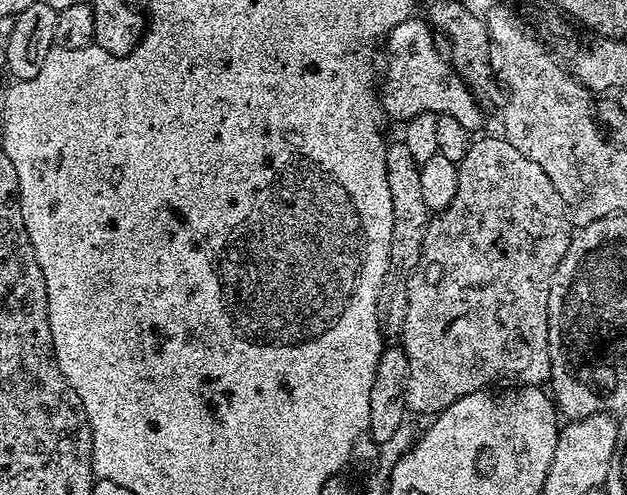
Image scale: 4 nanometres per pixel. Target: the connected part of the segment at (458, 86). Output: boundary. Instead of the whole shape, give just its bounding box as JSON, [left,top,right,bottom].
[377,18,483,134]

